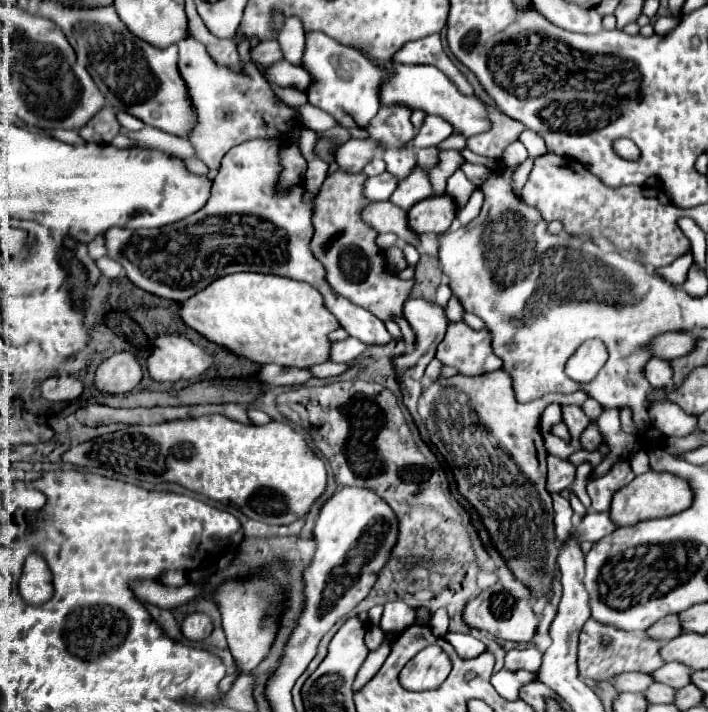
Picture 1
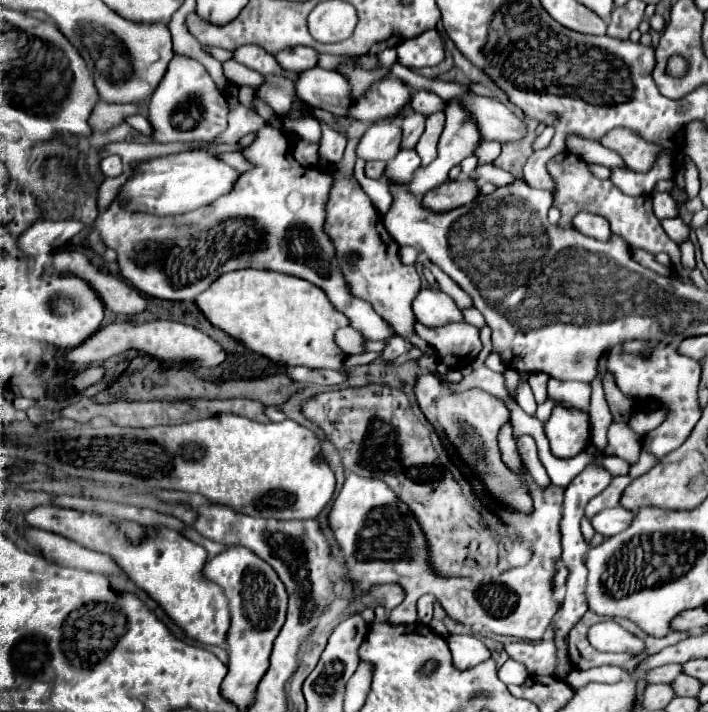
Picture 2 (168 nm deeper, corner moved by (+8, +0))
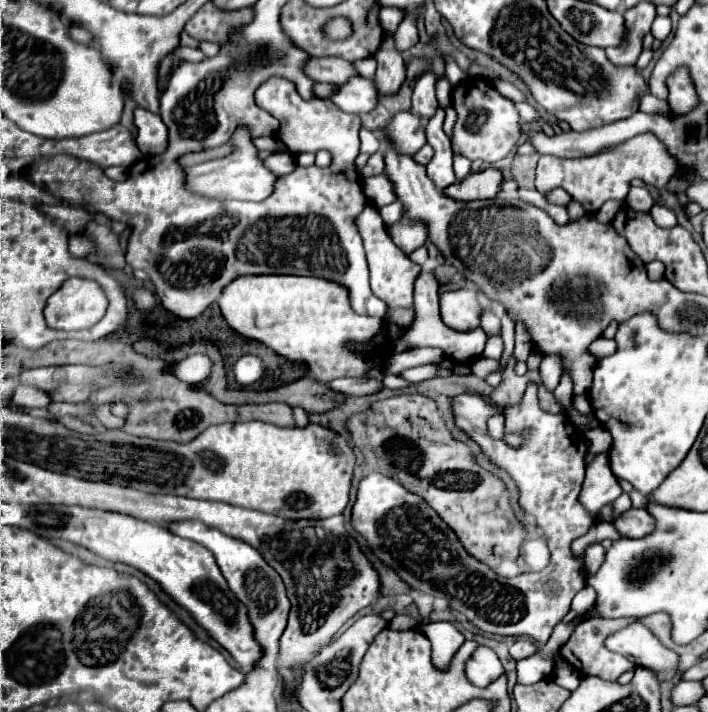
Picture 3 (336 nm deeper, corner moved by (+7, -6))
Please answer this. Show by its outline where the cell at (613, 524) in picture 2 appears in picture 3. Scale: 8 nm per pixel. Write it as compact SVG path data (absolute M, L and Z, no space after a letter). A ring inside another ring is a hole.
M629 509L617 517L615 527L623 537L645 537L653 533L655 519L645 509Z

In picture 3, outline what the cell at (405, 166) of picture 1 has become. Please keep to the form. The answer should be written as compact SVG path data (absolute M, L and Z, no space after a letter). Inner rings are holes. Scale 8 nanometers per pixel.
M425 71L413 87L413 113L421 115L423 119L431 119L435 115L435 109L439 107L437 97L435 97L435 85L437 85L437 75L433 71Z

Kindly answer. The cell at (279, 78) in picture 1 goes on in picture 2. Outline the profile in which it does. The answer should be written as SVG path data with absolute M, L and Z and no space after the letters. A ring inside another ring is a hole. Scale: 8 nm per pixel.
M306 69L304 73L298 73L294 89L296 97L304 103L330 111L336 117L344 117L352 105L346 79L334 71Z

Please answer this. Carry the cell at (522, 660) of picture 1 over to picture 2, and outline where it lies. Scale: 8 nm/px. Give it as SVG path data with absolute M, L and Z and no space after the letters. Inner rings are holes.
M552 641L534 643L508 643L506 653L510 659L522 663L530 675L552 675L556 667L556 647Z

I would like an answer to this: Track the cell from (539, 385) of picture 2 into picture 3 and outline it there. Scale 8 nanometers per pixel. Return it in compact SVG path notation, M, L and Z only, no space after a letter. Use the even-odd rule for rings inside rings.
M543 355L541 381L549 391L553 391L557 387L561 373L563 373L563 357L561 355Z

